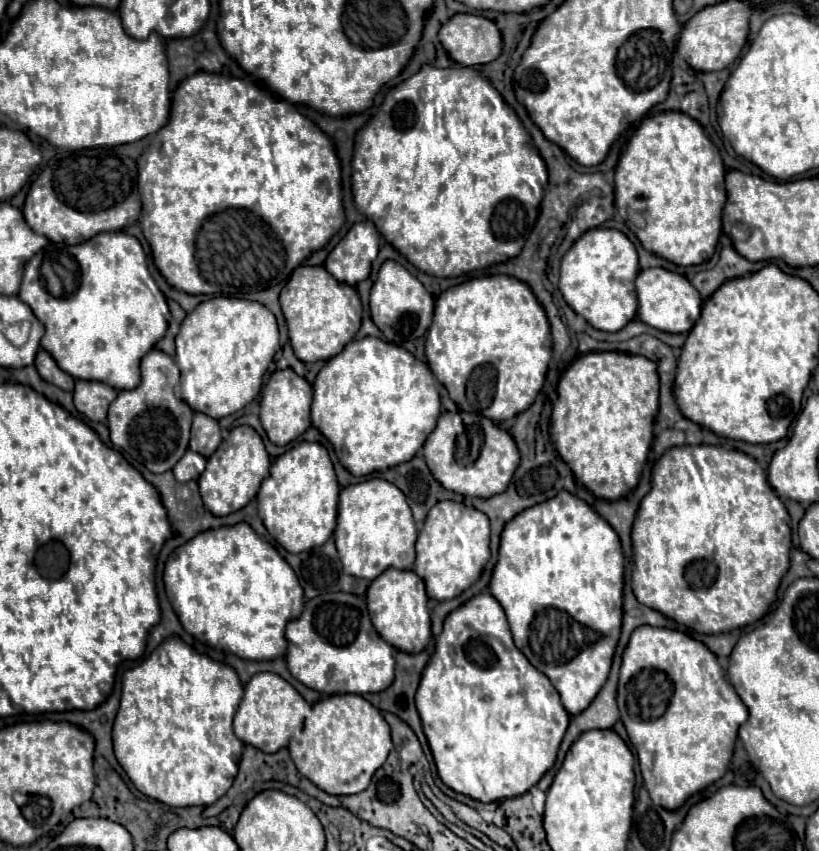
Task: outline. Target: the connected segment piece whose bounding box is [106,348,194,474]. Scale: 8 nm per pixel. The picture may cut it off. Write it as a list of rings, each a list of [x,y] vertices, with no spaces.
[[[152,348],[142,358],[142,380],[134,390],[118,392],[118,398],[108,408],[106,426],[110,430],[110,442],[120,450],[138,450],[144,458],[144,466],[162,474],[184,456],[190,440],[192,408],[174,396],[174,386],[178,384],[180,370],[176,362],[162,350]]]

